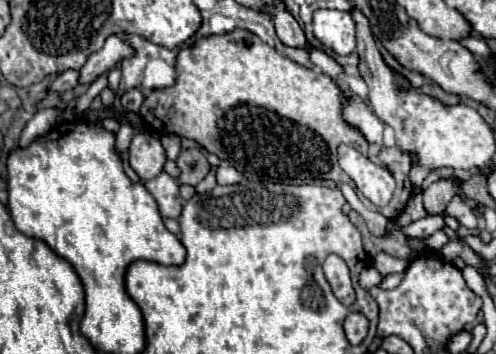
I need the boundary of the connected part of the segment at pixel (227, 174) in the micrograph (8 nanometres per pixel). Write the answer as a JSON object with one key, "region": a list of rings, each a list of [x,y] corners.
{"region":[[[220,165],[218,171],[216,171],[216,179],[220,185],[234,185],[234,183],[240,183],[244,177],[242,173],[238,173],[234,167],[230,165]]]}

